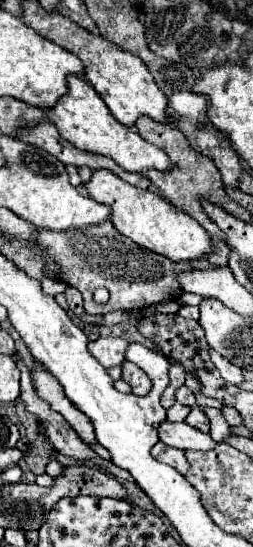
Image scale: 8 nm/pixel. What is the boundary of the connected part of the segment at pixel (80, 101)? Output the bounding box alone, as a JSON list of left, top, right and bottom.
[48,76,172,174]

